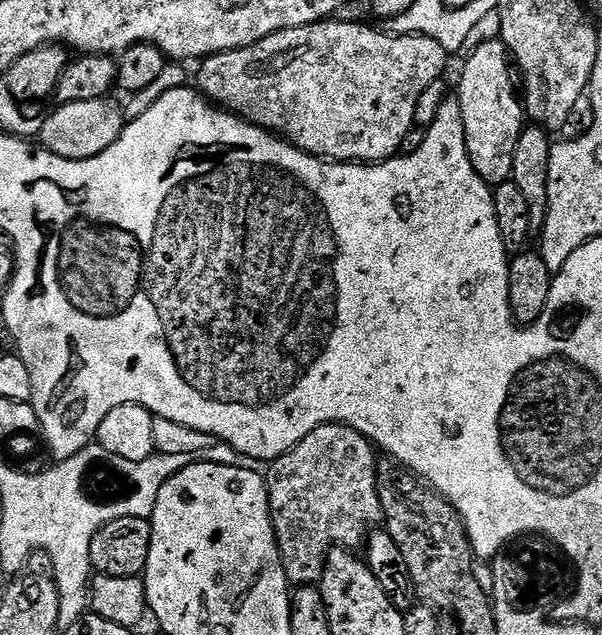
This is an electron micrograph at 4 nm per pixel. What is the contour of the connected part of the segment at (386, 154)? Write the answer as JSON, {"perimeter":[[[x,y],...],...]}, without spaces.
{"perimeter":[[[343,19],[316,21],[313,25],[303,25],[297,29],[283,29],[245,49],[215,53],[212,57],[203,58],[199,62],[200,70],[194,73],[195,88],[213,105],[236,114],[241,121],[257,125],[268,133],[275,133],[277,137],[287,141],[295,149],[310,154],[311,157],[318,157],[333,163],[387,161],[399,154],[399,145],[402,143],[402,139],[416,125],[414,107],[418,107],[418,95],[422,95],[422,91],[426,91],[426,87],[430,87],[430,83],[439,81],[445,76],[443,74],[444,64],[450,61],[450,54],[438,42],[429,37],[397,37],[387,31],[379,33],[378,30],[371,29],[370,26],[364,24],[360,21],[345,21]]]}

